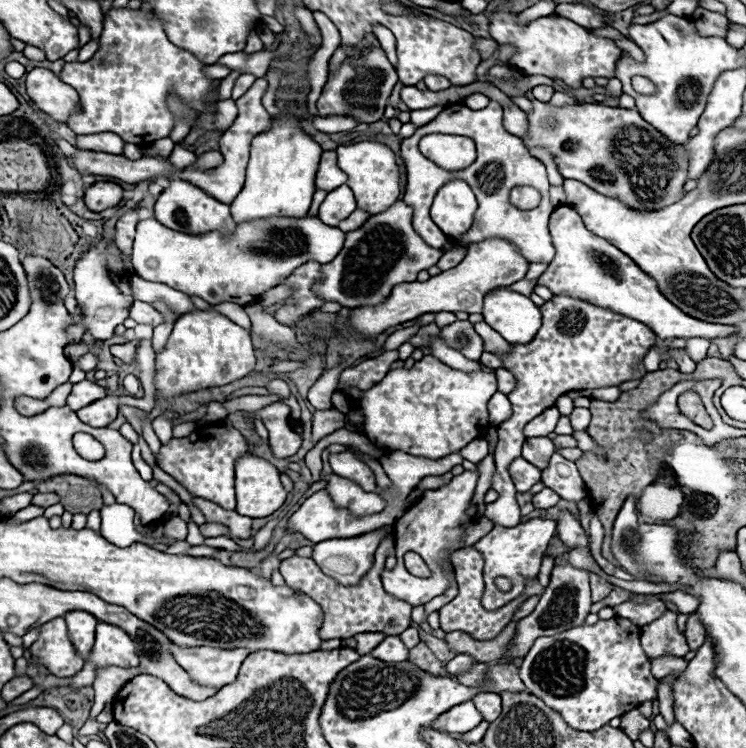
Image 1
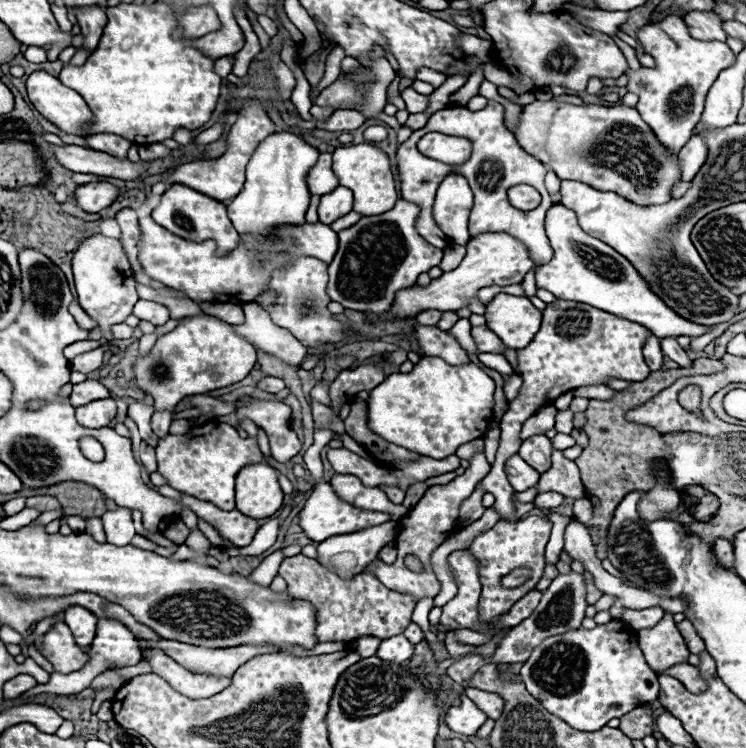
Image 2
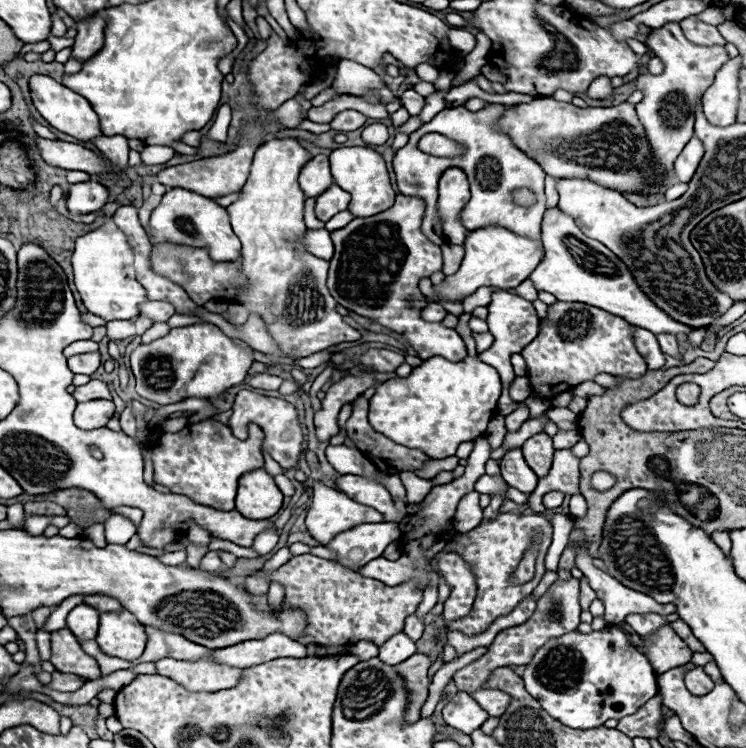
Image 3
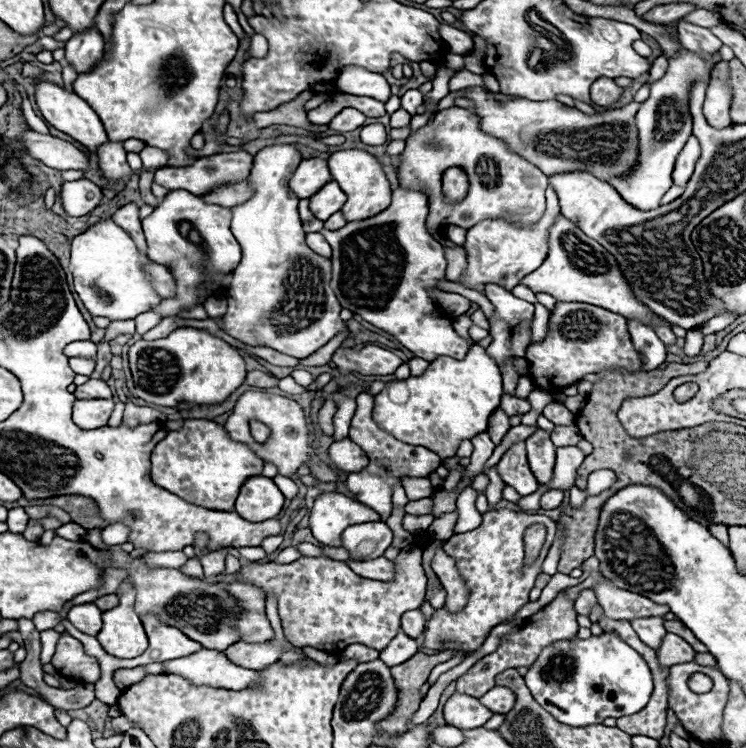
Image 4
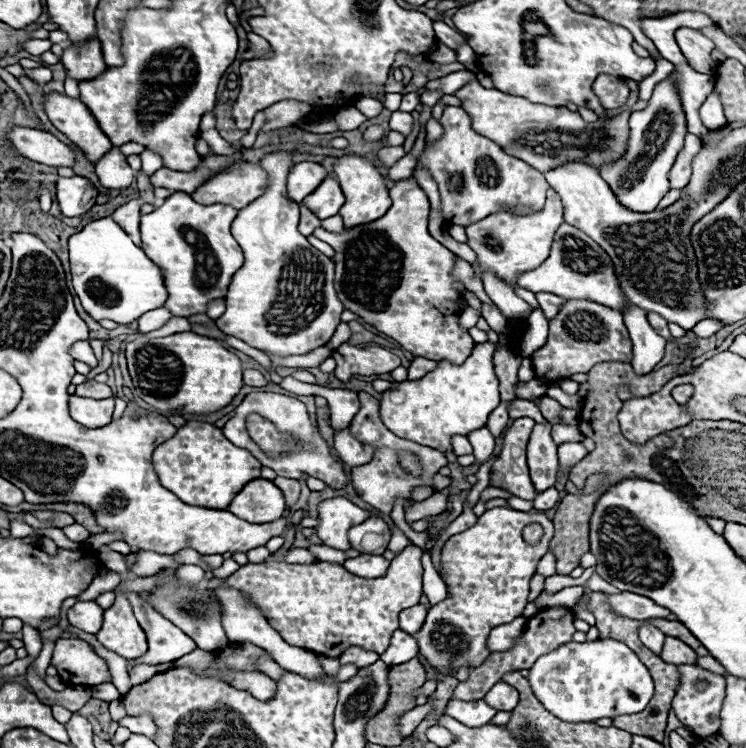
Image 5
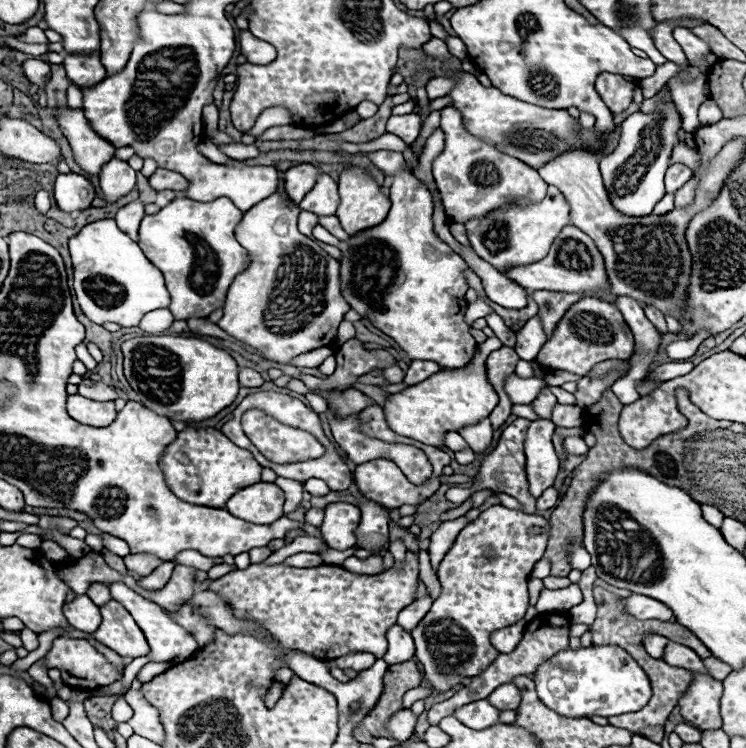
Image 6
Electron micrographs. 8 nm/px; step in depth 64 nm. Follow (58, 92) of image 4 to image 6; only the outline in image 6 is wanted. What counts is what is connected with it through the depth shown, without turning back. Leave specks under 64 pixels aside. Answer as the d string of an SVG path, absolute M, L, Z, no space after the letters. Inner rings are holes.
M58 108L56 114L58 114L56 120L72 146L78 166L86 174L98 176L102 170L100 166L110 162L110 158L114 156L114 146L100 138L96 132L92 132L92 126L88 124L82 110Z

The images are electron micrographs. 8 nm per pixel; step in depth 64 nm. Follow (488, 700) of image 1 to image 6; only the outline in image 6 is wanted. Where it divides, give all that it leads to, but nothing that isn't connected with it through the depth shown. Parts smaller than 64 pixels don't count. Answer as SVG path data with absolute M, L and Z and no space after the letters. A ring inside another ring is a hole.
M502 684L488 696L488 700L500 710L516 710L522 702L522 694L514 684Z

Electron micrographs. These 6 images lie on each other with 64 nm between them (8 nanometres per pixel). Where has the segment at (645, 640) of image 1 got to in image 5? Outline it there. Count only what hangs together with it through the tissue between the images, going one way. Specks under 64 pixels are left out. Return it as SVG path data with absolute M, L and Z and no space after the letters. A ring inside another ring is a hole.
M668 636L666 642L664 642L664 648L662 648L660 658L662 658L666 664L680 666L680 664L696 664L698 654L696 654L690 646L686 646L684 642L680 642L678 638Z

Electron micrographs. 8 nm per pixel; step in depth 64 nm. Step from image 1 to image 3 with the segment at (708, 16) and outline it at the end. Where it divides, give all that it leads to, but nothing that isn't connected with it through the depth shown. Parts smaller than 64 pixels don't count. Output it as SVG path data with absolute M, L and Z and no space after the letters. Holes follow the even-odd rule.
M689 16L686 20L678 22L684 36L692 42L692 44L698 44L698 46L716 46L726 44L726 40L718 32L717 27L704 23L696 16Z

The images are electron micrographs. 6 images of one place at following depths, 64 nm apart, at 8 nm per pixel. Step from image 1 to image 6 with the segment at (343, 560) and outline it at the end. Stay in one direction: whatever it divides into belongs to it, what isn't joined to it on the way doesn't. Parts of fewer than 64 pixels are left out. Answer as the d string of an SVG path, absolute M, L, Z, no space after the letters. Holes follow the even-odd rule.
M362 500L358 508L362 512L362 520L358 526L358 544L368 552L378 552L388 540L388 522L392 510L374 500Z

